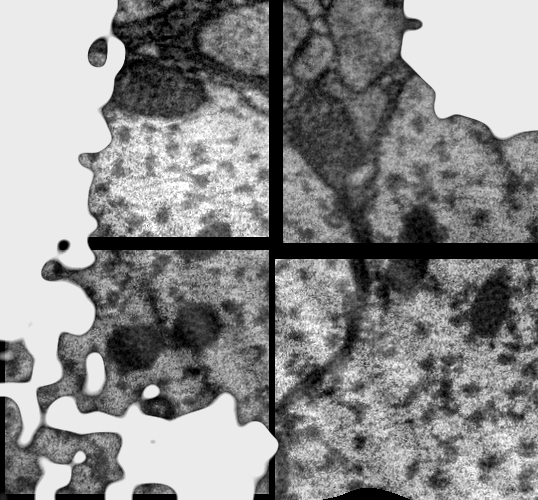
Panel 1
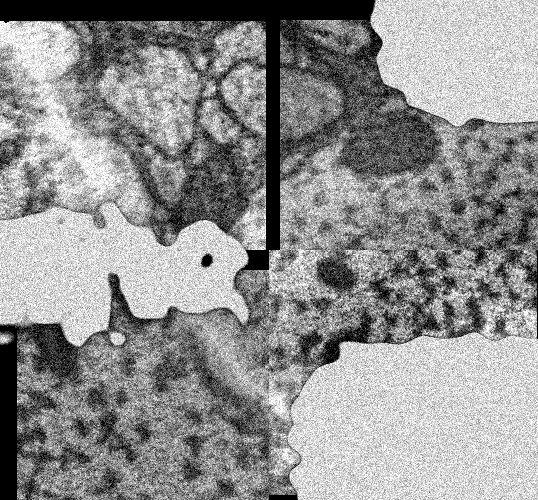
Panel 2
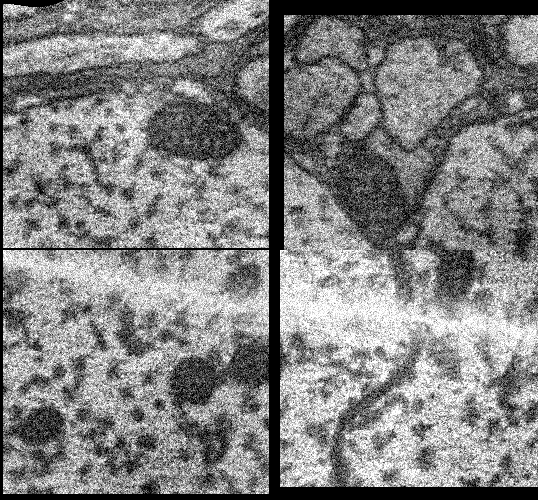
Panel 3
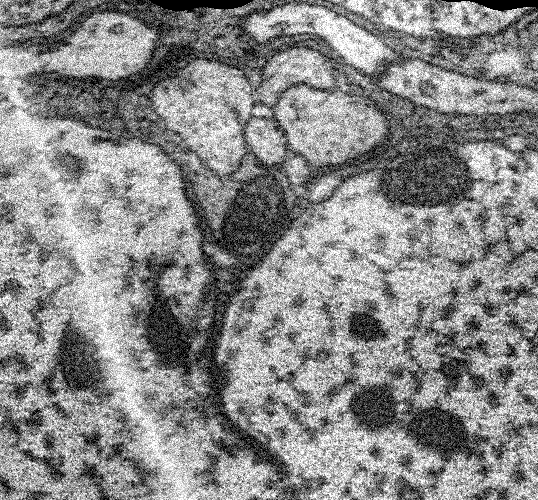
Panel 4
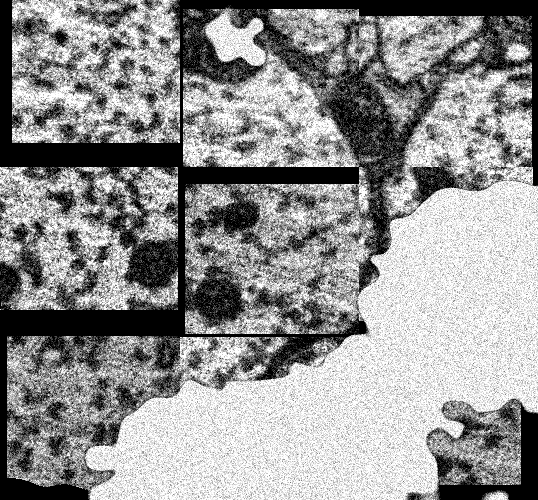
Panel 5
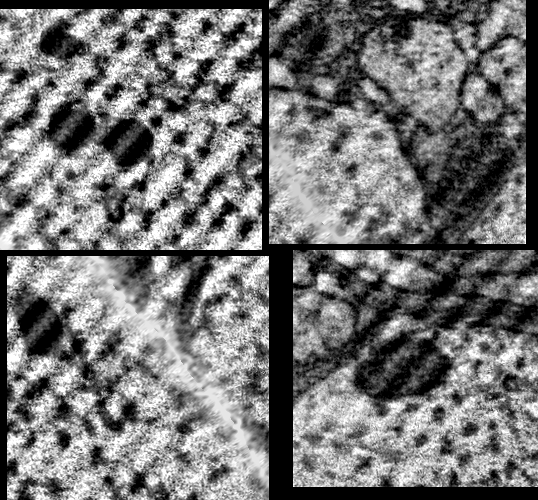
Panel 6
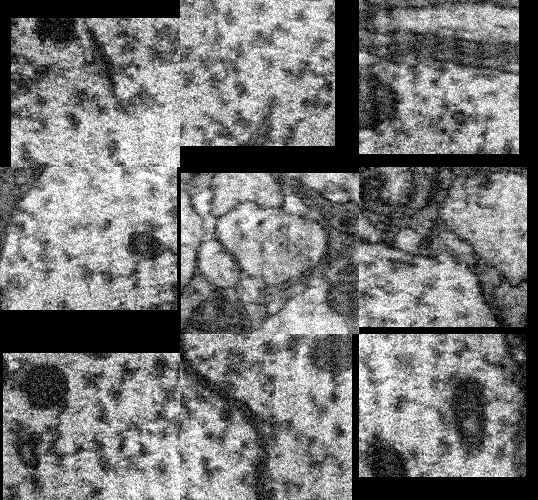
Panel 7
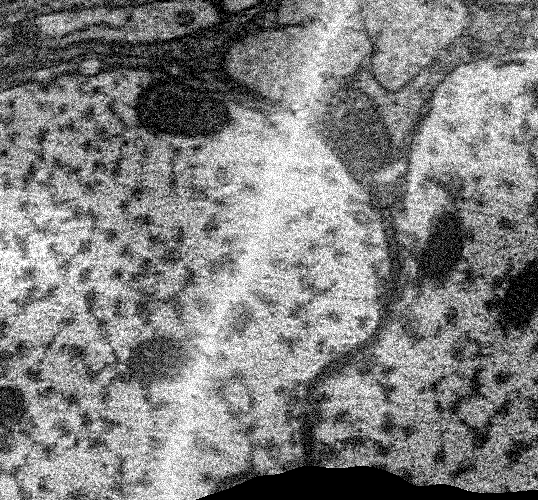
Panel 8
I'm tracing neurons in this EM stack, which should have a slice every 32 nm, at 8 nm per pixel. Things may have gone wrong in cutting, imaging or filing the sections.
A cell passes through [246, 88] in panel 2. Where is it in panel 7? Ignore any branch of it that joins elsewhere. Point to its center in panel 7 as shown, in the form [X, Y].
[268, 245]

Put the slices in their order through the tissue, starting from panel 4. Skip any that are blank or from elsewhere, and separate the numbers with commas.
4, 8, 1, 2, 3, 7, 6, 5

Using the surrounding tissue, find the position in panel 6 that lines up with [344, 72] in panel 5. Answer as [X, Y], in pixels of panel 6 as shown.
[502, 133]

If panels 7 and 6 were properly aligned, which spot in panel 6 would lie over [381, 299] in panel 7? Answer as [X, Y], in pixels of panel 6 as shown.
[294, 149]

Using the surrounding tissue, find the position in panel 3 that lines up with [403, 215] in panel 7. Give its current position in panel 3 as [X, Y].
[518, 74]

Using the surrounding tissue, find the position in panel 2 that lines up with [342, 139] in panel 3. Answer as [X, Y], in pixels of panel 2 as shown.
[238, 142]

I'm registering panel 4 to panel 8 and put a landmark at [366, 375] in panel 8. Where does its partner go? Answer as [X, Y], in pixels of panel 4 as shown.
[233, 459]

